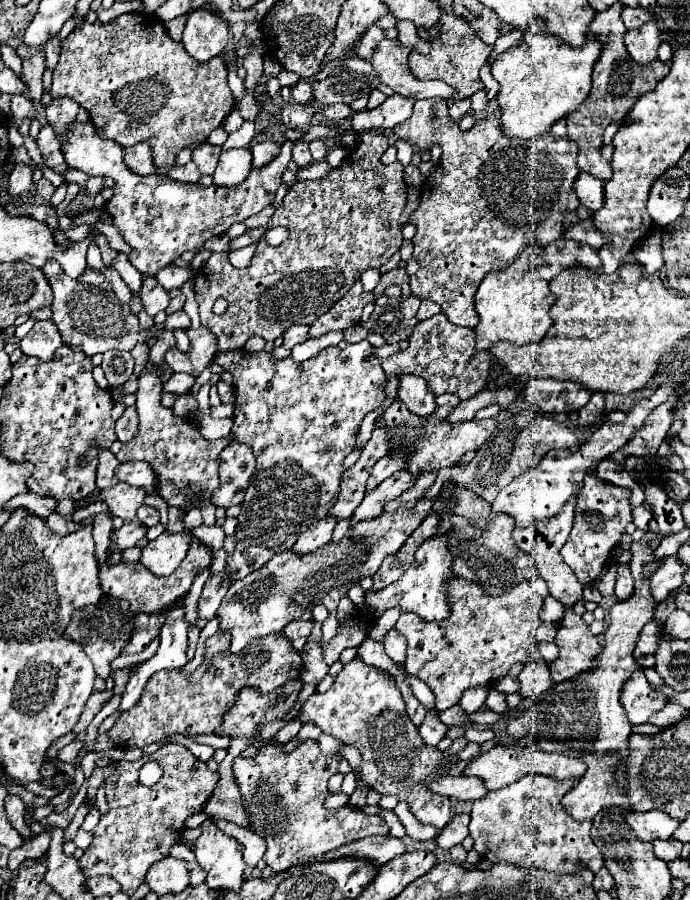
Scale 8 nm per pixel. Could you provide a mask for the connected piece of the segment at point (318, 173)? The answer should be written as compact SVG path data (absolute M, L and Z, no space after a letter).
M326 160L314 162L309 167L299 169L296 173L296 181L315 180L324 177L332 167Z

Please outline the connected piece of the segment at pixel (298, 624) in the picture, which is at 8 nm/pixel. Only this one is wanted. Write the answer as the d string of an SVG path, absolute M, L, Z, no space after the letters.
M293 621L283 629L283 635L287 639L299 639L299 637L307 637L313 629L313 621Z

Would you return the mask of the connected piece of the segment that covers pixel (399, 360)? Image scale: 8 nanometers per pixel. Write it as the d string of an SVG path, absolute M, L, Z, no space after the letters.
M437 313L425 321L419 321L413 327L407 349L397 351L391 357L383 359L383 371L387 375L385 395L395 401L399 393L401 375L409 373L423 377L433 395L453 393L459 399L471 399L485 387L489 377L489 365L491 365L491 355L479 355L475 349L473 329L459 327L451 323L443 313Z

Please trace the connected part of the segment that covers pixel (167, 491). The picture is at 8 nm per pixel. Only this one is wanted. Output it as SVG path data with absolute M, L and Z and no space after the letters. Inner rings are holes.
M141 371L137 387L139 429L135 437L115 455L119 461L147 461L157 477L157 493L169 507L201 509L211 503L213 491L219 487L219 453L231 443L231 435L209 441L201 435L199 425L191 417L179 417L171 407L163 407L159 397L151 395L151 371Z

